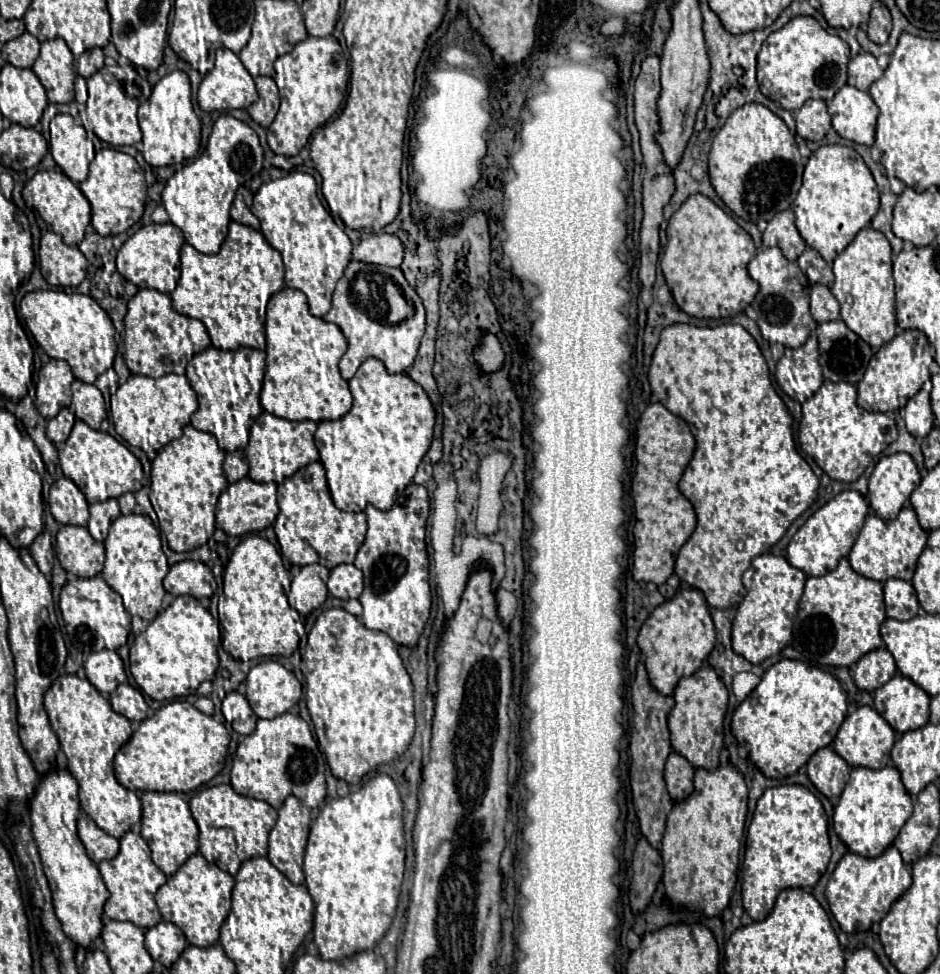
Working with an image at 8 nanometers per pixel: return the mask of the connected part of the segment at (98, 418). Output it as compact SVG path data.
M74 380L72 384L72 410L74 414L86 422L90 428L98 430L102 420L106 418L106 406L102 392L94 384L86 384L82 380Z

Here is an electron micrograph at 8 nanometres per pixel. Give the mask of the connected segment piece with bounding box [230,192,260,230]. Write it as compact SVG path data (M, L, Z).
M240 192L240 194L234 198L234 204L232 204L230 216L232 216L232 220L234 220L234 222L240 222L240 224L244 224L244 226L250 226L250 228L260 230L260 222L258 222L258 218L256 218L256 216L250 212L248 204L244 202L242 192Z

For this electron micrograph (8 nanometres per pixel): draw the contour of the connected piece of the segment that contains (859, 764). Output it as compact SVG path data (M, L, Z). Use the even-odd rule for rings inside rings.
M860 706L854 714L846 716L842 722L832 748L852 766L852 768L872 768L880 770L890 762L890 750L894 746L896 732L890 728L890 724L870 706Z

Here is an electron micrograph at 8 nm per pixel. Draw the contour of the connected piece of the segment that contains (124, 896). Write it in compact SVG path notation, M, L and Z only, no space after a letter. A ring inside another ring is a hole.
M128 832L124 838L120 838L120 852L116 858L100 862L100 874L106 882L106 888L110 892L108 902L104 904L104 914L112 920L120 922L132 922L142 930L154 928L162 916L154 902L154 896L158 888L166 882L166 876L156 868L156 864L150 858L150 848L142 840L140 834Z

